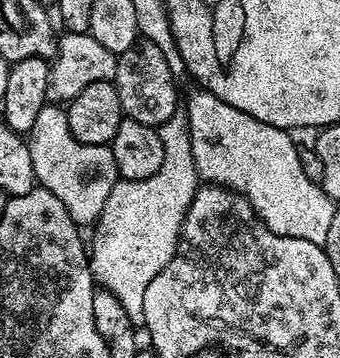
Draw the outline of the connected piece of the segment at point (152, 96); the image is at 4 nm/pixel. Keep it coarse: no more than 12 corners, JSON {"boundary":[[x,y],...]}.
{"boundary":[[142,39],[119,54],[125,118],[155,127],[178,111],[172,68]]}

